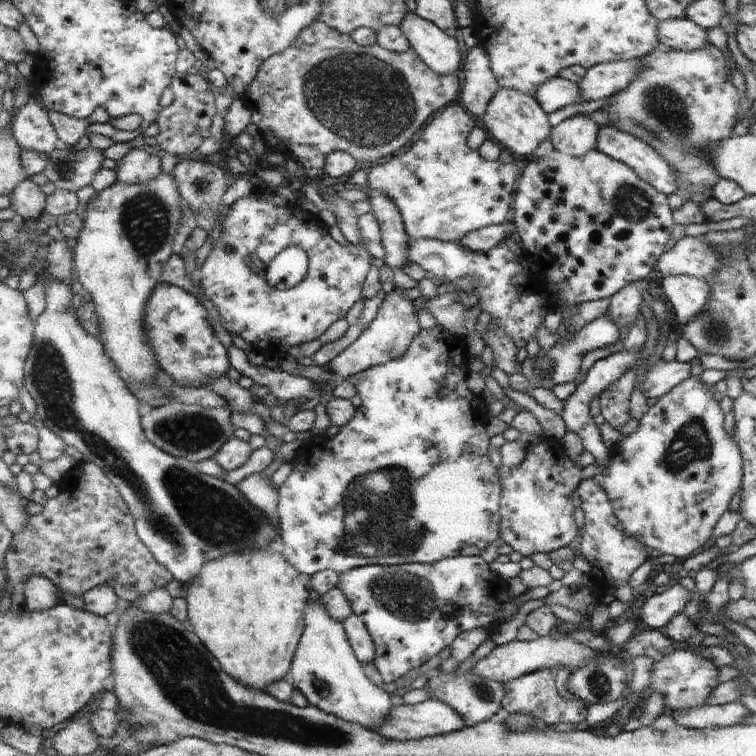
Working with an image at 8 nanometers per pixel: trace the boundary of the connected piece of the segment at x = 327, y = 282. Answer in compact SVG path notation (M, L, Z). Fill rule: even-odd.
M251 191L250 195L241 197L237 199L234 203L229 206L228 213L224 218L224 223L222 224L222 233L220 239L214 244L213 247L208 248L207 253L204 255L205 261L203 262L203 266L200 272L200 284L201 288L204 290L205 295L215 304L218 313L219 320L231 334L231 332L235 334L239 334L241 338L243 338L247 343L253 346L254 357L262 358L262 357L279 357L281 355L290 354L289 349L292 346L303 344L304 342L311 342L311 340L317 340L321 334L325 334L337 320L341 320L341 318L345 318L347 316L347 312L353 308L353 304L357 302L357 300L361 300L361 290L363 288L363 282L365 282L365 278L367 278L367 274L371 272L371 260L372 258L363 253L360 246L353 246L349 244L348 247L344 246L343 242L336 242L331 238L331 234L325 228L321 228L321 224L317 219L317 216L313 213L304 212L301 209L301 205L297 202L288 203L286 205L273 205L269 201L264 201L261 196L263 191ZM287 247L299 247L302 248L309 257L310 265L308 266L308 273L306 274L305 280L294 286L293 288L280 291L278 288L273 288L269 281L267 280L267 271L268 266L283 252Z

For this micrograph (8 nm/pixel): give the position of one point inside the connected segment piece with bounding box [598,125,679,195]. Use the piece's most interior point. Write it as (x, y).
(648, 163)

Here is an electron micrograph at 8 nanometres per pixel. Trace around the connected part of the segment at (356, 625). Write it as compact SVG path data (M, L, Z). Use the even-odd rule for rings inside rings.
M353 613L343 622L349 642L352 644L357 658L365 665L374 664L376 646L372 634L368 631L368 626L364 623L364 619Z

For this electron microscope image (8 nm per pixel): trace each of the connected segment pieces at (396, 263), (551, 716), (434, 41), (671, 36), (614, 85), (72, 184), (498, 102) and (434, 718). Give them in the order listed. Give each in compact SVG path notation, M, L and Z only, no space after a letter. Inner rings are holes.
M372 189L369 195L371 212L382 228L382 244L385 248L385 264L390 268L401 268L408 260L407 232L401 211L389 195Z
M541 669L505 684L506 693L504 696L504 708L511 713L523 713L524 715L532 715L540 718L547 725L559 724L559 722L570 722L571 724L582 727L587 720L587 708L589 704L581 699L568 700L563 698L557 692L555 686L555 677L551 674L551 669Z
M406 12L400 24L401 30L409 39L411 48L434 71L442 75L461 73L464 51L457 40L444 30L421 18L416 12Z
M686 17L661 21L658 34L661 44L667 49L687 52L709 45L705 29Z
M639 58L599 63L591 67L578 82L582 100L591 102L603 98L610 99L631 84L631 81L642 71L643 65L644 60Z
M60 144L50 156L43 174L53 182L56 190L77 192L83 186L92 186L93 179L103 166L103 150L88 146L75 152L70 144Z
M509 87L502 89L491 99L487 112L481 117L486 128L495 140L505 148L521 156L534 156L543 141L552 136L552 126L549 124L549 113L533 95Z
M431 698L416 705L393 708L378 733L394 741L410 741L449 734L465 727L464 718L452 706Z

